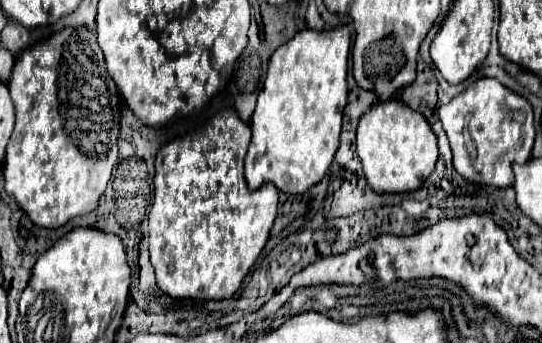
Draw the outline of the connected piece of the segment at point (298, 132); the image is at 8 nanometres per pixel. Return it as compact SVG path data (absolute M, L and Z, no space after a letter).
M336 26L334 30L302 30L296 32L284 46L276 48L270 56L266 80L258 94L256 110L250 120L252 142L244 160L248 186L260 188L264 182L276 184L278 190L286 194L304 194L308 188L318 184L328 172L334 154L338 150L342 110L346 106L346 78L348 78L348 58L350 58L352 34L348 26Z

